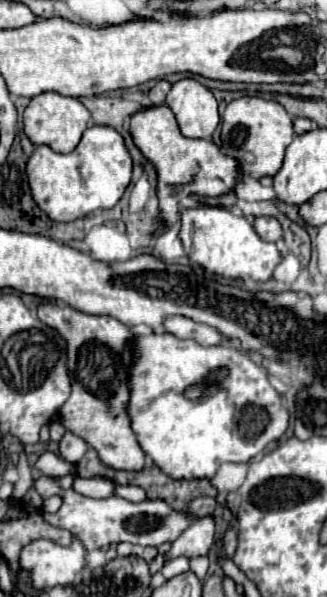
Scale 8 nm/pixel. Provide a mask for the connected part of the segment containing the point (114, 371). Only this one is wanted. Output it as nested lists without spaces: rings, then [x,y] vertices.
[[[56,301],[38,305],[38,319],[60,331],[68,343],[68,371],[72,395],[60,409],[60,423],[74,435],[82,437],[112,469],[140,471],[144,467],[144,451],[138,445],[126,415],[128,403],[128,373],[132,355],[126,349],[126,339],[132,335],[128,327],[112,317],[96,317],[62,307]]]

